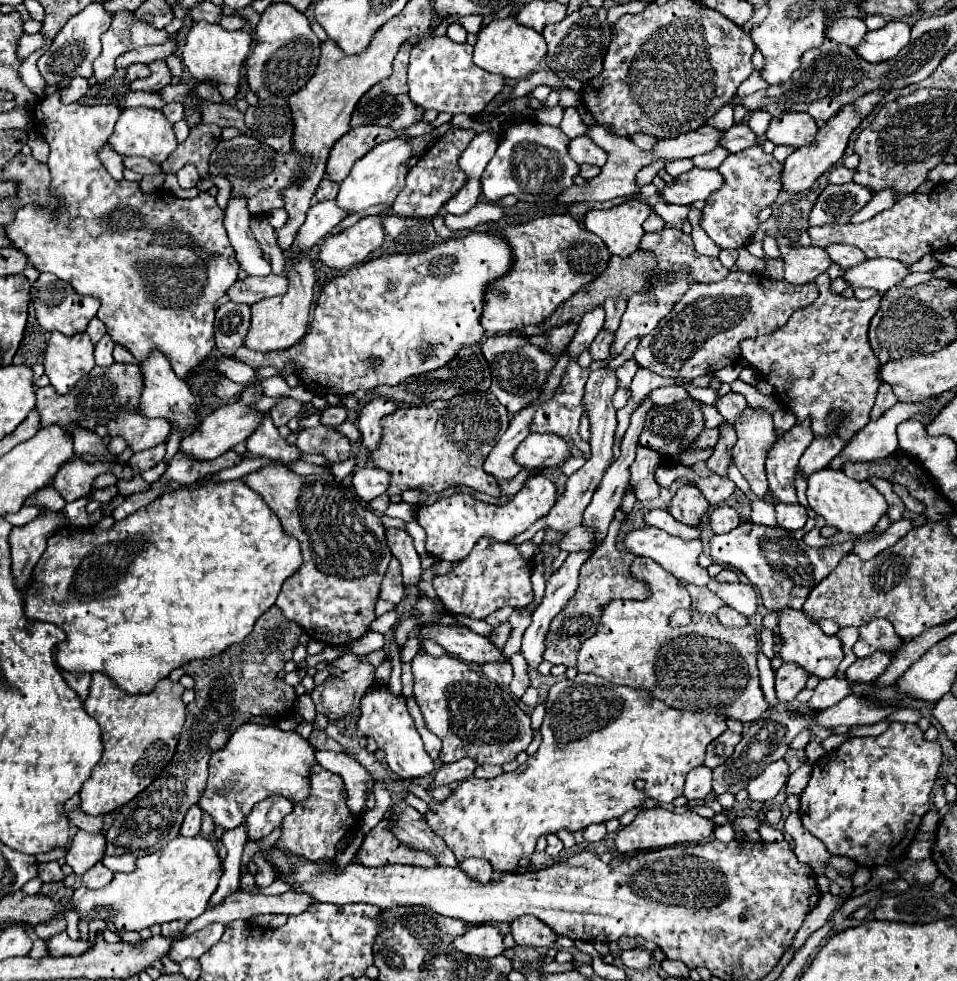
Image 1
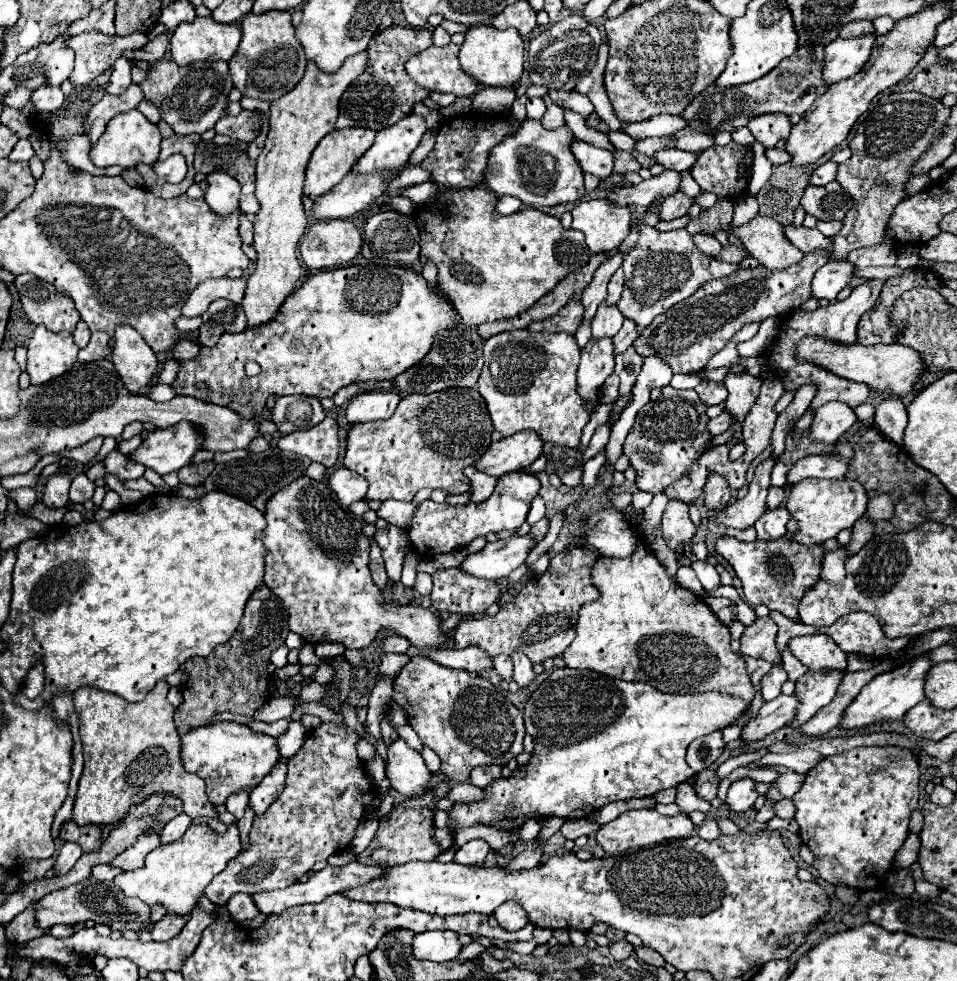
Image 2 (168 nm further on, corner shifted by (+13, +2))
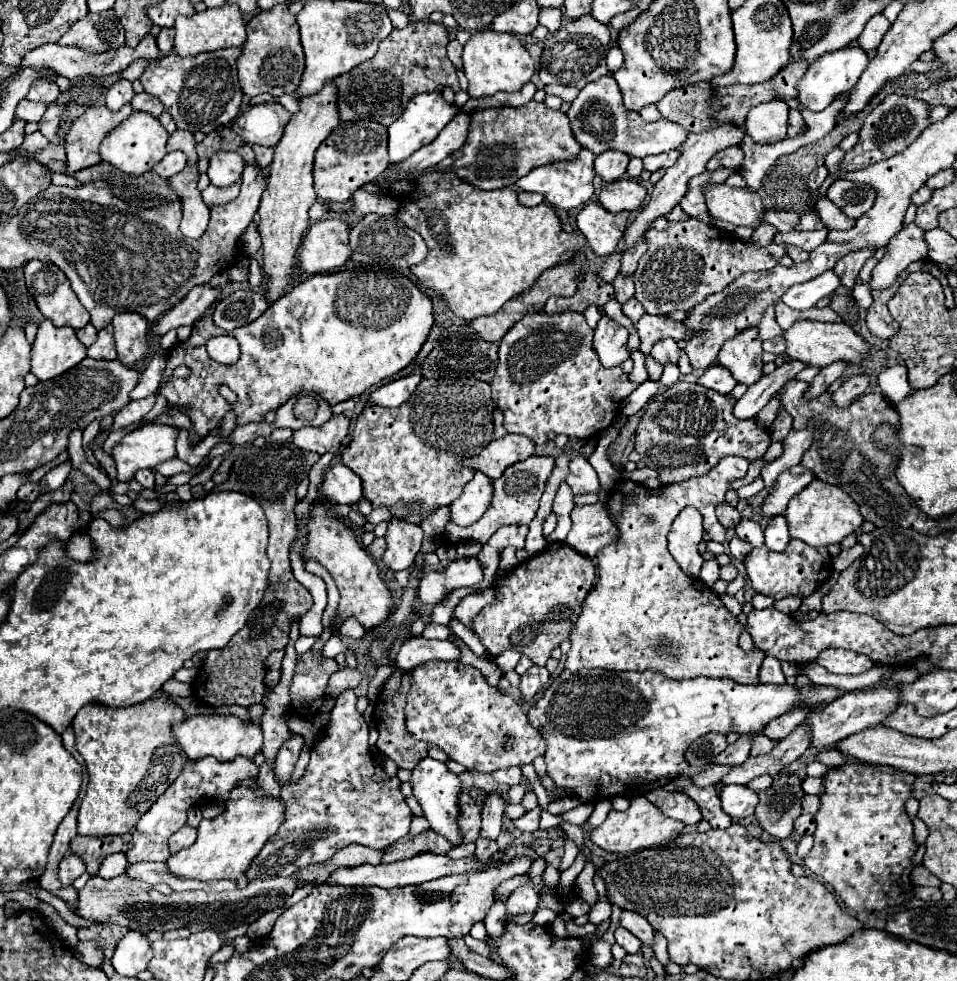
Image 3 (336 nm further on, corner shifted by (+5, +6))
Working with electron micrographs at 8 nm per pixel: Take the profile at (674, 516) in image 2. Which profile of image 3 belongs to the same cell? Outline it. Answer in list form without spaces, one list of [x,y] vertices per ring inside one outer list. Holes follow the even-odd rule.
[[[688,506],[676,516],[672,530],[668,532],[668,550],[680,568],[690,576],[698,576],[704,564],[704,558],[698,552],[702,530],[702,514],[696,508]]]

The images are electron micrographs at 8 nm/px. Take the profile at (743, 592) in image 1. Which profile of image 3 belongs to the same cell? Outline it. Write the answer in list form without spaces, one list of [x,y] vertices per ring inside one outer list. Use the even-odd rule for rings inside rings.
[[[712,558],[712,560],[706,560],[702,564],[702,570],[700,570],[700,580],[706,584],[706,586],[712,586],[716,580],[720,578],[720,566],[718,562]]]

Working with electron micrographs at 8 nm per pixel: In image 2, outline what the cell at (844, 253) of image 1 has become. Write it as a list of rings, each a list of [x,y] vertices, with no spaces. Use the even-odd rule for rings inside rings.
[[[788,224],[782,228],[784,236],[796,246],[800,248],[804,254],[806,252],[814,252],[818,248],[824,248],[824,250],[832,250],[832,240],[826,238],[822,232],[818,232],[816,228],[804,228],[804,226],[794,226],[794,224]]]

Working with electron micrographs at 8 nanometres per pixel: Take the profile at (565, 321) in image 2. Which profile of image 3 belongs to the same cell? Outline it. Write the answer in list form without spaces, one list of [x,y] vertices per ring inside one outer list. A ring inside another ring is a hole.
[[[582,274],[578,280],[578,290],[572,298],[558,298],[556,312],[584,312],[588,306],[602,308],[606,302],[614,298],[612,284],[598,282],[596,274]]]

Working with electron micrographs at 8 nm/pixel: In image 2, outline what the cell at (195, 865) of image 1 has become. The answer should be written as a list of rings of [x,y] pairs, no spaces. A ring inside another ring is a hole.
[[[192,824],[178,842],[160,844],[156,850],[152,850],[146,856],[146,866],[118,874],[114,882],[126,896],[136,896],[148,906],[162,904],[164,908],[184,916],[194,908],[210,880],[220,874],[226,864],[240,854],[240,850],[242,842],[236,824],[228,826],[224,834],[214,832],[208,824]]]

